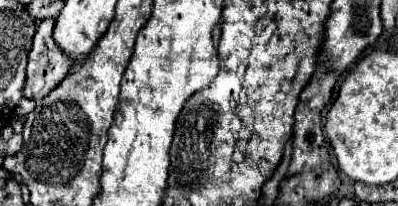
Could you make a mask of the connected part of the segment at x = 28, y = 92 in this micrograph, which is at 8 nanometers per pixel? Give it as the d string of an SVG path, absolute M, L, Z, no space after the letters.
M44 19L36 27L24 83L24 97L28 99L44 99L70 73L72 59L68 59L64 51L56 47L56 41L52 39L52 29L52 19Z

